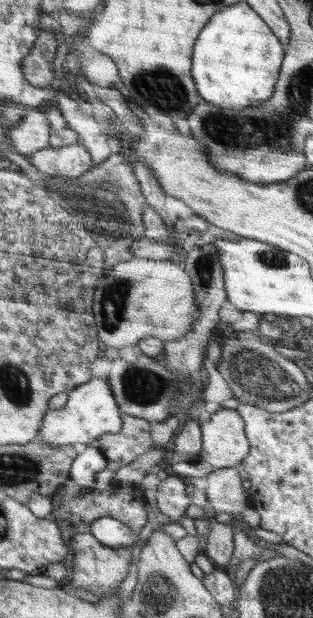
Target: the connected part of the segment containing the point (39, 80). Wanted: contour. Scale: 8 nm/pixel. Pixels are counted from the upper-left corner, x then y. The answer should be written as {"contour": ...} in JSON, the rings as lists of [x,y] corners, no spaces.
{"contour":[[[41,30],[30,54],[24,58],[22,69],[24,79],[38,89],[47,89],[54,80],[54,54],[58,42],[54,42],[52,31]]]}

